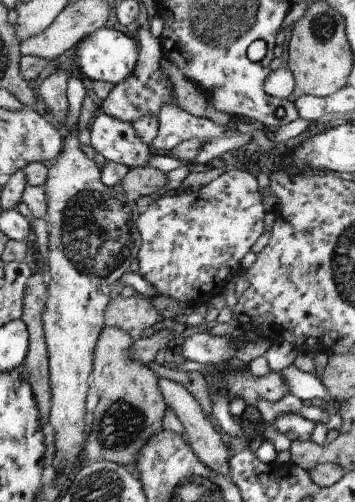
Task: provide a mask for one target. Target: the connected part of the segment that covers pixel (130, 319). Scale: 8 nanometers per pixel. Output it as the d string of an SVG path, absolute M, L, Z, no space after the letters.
M142 295L122 297L109 300L105 310L105 324L131 332L138 330L152 332L160 323L161 314L156 310L148 297Z

